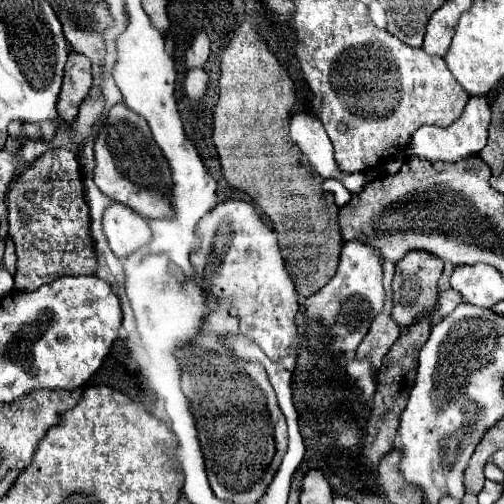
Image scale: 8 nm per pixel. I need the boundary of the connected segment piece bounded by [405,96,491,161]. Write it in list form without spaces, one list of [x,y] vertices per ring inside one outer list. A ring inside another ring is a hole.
[[[473,96],[455,125],[445,127],[421,127],[411,135],[411,141],[405,149],[405,155],[417,155],[427,161],[459,161],[469,155],[477,155],[487,145],[489,121],[491,121],[490,104],[485,96]]]

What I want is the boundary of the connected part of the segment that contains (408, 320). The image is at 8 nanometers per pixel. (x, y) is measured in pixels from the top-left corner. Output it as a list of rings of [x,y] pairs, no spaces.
[[[411,251],[399,263],[393,277],[393,311],[391,319],[399,325],[401,333],[407,331],[421,315],[433,313],[437,307],[437,281],[443,273],[443,261],[437,261],[431,253],[425,251]]]

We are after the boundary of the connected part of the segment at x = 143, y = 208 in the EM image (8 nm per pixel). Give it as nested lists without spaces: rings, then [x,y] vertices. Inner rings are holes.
[[[117,103],[107,113],[105,123],[95,137],[95,169],[93,181],[95,185],[113,201],[131,207],[147,219],[159,219],[171,215],[169,205],[169,185],[171,173],[169,165],[151,139],[151,131],[143,117],[133,113],[123,103]]]

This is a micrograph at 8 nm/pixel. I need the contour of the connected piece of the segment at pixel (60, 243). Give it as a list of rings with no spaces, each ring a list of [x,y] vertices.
[[[45,151],[41,157],[37,157],[31,167],[27,167],[11,185],[7,195],[7,211],[9,237],[13,239],[17,253],[15,289],[35,291],[41,285],[51,283],[63,275],[93,275],[97,267],[97,257],[89,235],[89,207],[83,199],[83,181],[79,173],[77,155],[73,151]]]

